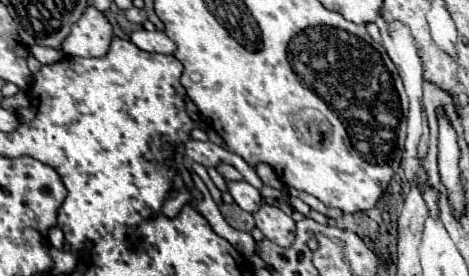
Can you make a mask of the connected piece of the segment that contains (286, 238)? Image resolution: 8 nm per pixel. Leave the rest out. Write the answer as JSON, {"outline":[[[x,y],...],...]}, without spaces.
{"outline":[[[262,203],[258,211],[252,213],[256,227],[280,247],[290,247],[296,237],[294,219],[276,203]]]}

